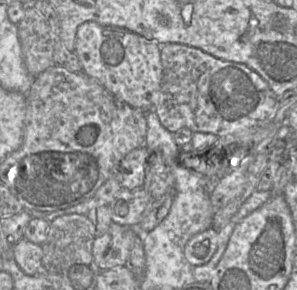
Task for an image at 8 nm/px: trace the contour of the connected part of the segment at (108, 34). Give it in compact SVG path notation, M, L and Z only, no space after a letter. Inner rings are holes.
M88 21L77 29L74 52L82 71L99 81L118 99L143 112L154 109L162 81L159 44L123 28Z

